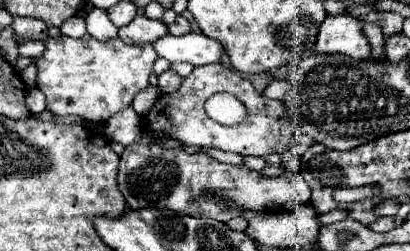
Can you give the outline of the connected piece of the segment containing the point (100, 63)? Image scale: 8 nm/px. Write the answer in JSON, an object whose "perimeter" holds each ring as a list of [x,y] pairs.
{"perimeter":[[[47,38],[45,40],[45,52],[41,58],[35,58],[37,66],[37,88],[47,98],[47,110],[57,116],[81,116],[89,122],[101,124],[109,120],[117,110],[131,104],[135,94],[145,90],[149,86],[149,74],[153,72],[153,64],[157,60],[157,54],[151,44],[123,44],[119,38],[113,38],[111,42],[95,42],[91,38]]]}

